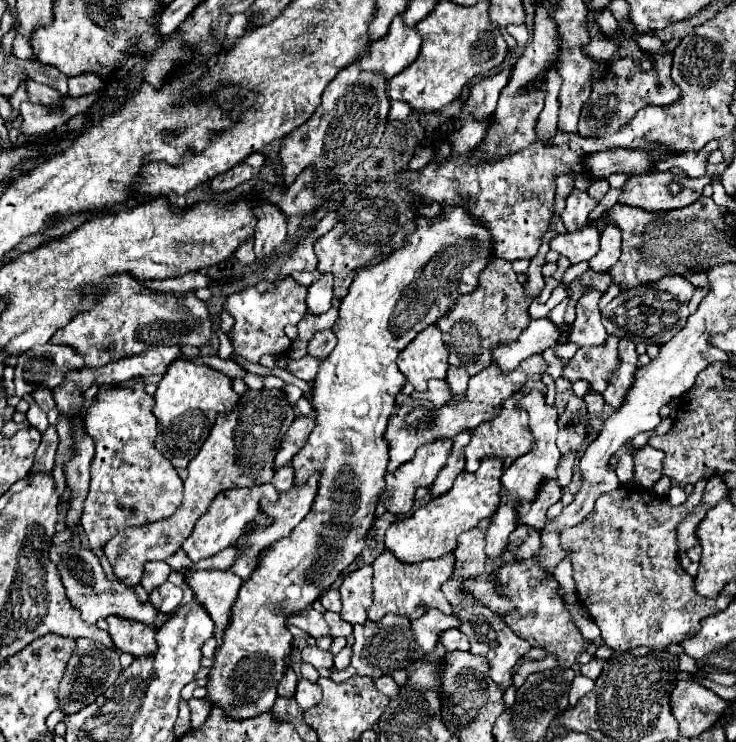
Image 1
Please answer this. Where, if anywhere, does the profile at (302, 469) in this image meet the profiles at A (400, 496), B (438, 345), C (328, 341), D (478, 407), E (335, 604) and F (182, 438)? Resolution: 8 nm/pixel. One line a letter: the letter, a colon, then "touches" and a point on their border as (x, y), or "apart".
A: touches (385, 484)
B: touches (405, 347)
C: touches (335, 343)
D: touches (385, 431)
E: touches (323, 591)
F: apart

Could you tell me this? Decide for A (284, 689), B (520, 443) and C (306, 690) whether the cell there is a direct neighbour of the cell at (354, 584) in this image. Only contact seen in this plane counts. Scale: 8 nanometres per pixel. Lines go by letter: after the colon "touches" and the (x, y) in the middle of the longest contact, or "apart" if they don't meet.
A: apart
B: apart
C: apart

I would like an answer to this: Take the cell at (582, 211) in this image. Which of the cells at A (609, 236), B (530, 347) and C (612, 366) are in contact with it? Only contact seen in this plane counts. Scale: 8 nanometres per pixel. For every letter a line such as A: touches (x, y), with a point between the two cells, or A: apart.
A: apart
B: apart
C: apart

